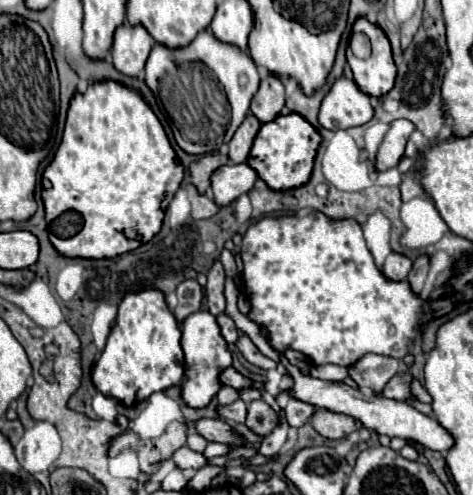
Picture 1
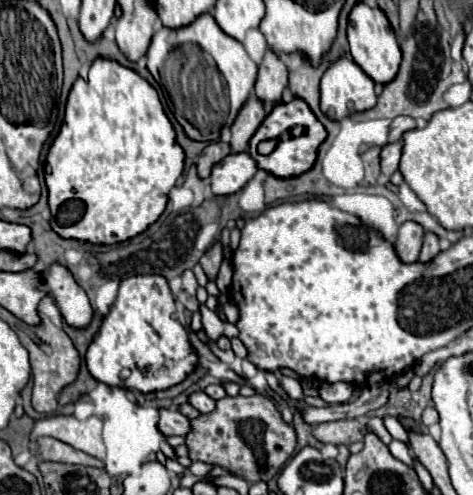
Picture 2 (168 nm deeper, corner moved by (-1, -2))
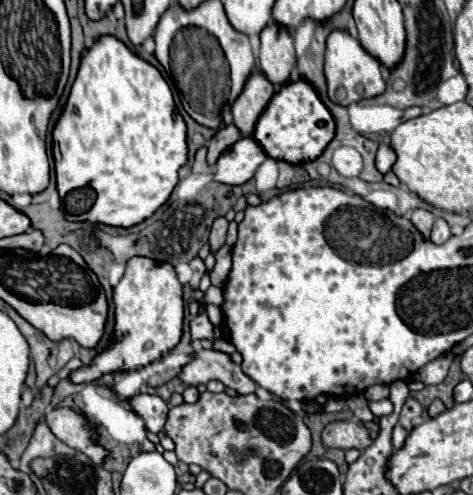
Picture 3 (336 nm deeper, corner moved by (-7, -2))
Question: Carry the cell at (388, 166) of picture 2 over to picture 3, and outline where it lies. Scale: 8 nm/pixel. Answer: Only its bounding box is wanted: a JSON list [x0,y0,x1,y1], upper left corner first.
[376,142,396,174]

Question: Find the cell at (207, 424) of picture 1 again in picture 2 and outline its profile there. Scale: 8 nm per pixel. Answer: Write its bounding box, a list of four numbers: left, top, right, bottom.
[158,410,192,436]

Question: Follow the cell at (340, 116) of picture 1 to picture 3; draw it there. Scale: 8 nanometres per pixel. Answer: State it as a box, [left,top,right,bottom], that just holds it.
[324,30,384,104]

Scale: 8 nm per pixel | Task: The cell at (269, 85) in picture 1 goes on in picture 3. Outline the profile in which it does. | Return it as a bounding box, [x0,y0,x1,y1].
[258,22,296,84]

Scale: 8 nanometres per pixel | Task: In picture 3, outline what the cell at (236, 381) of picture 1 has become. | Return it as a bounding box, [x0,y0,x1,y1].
[70,256,182,384]

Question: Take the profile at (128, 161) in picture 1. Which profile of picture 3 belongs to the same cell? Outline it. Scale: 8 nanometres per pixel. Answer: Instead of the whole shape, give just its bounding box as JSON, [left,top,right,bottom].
[52,36,186,228]

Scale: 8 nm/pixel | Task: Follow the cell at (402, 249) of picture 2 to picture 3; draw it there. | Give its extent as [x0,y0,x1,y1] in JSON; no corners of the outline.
[410,208,434,238]

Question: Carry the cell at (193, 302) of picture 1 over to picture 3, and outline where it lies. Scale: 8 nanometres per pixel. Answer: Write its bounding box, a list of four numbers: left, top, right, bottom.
[190,256,206,288]

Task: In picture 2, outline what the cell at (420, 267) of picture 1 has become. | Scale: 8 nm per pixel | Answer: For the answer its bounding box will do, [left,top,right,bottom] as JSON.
[418,234,440,264]

